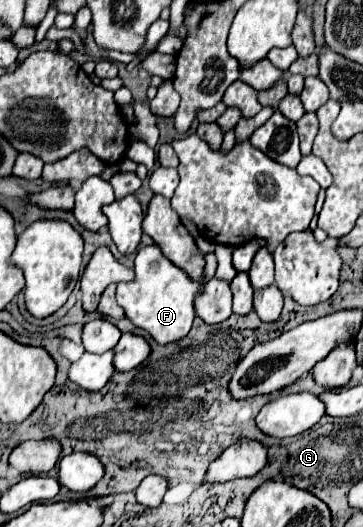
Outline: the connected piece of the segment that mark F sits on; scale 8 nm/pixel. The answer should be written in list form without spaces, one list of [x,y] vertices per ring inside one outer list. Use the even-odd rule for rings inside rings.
[[[153,246],[141,248],[135,256],[135,280],[117,284],[117,304],[125,316],[141,330],[145,330],[157,344],[171,344],[187,336],[195,318],[193,300],[199,284],[187,278],[187,274],[163,258],[161,250]]]

